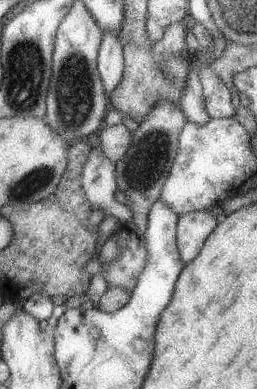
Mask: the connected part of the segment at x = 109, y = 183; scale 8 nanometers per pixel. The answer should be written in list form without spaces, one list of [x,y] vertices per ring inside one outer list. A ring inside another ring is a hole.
[[[100,146],[91,148],[80,174],[80,188],[88,200],[91,210],[100,210],[103,218],[113,217],[125,226],[132,227],[132,211],[120,204],[114,196],[118,190],[115,176],[115,164],[110,162]]]

